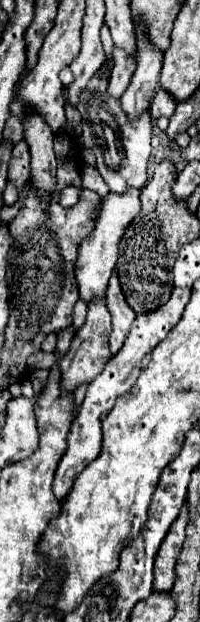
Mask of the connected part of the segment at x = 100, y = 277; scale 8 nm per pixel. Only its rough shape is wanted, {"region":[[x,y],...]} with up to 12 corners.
{"region":[[136,189],[108,193],[80,243],[80,297],[104,297],[124,229],[138,217]]}

